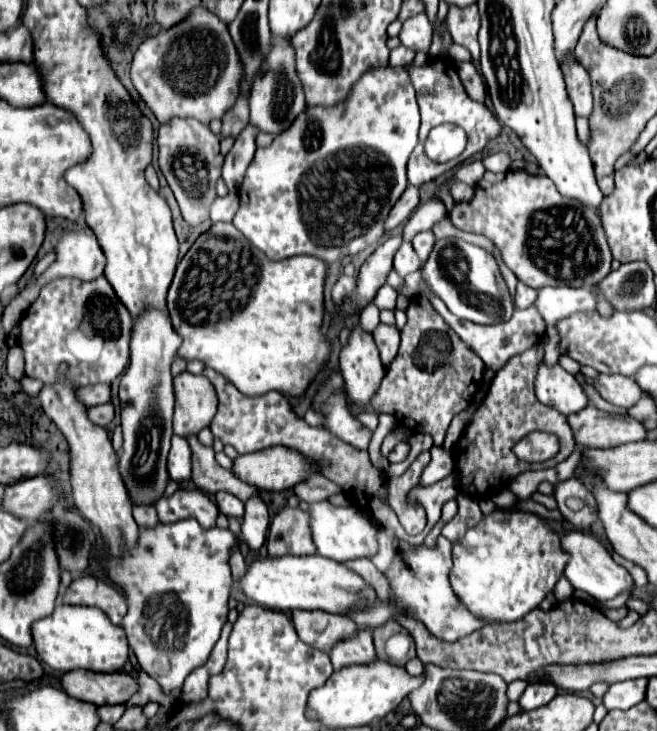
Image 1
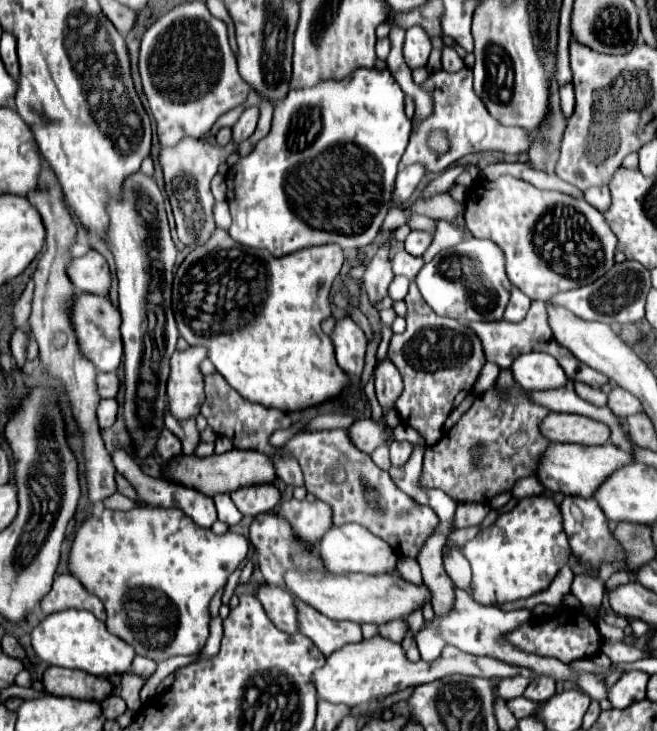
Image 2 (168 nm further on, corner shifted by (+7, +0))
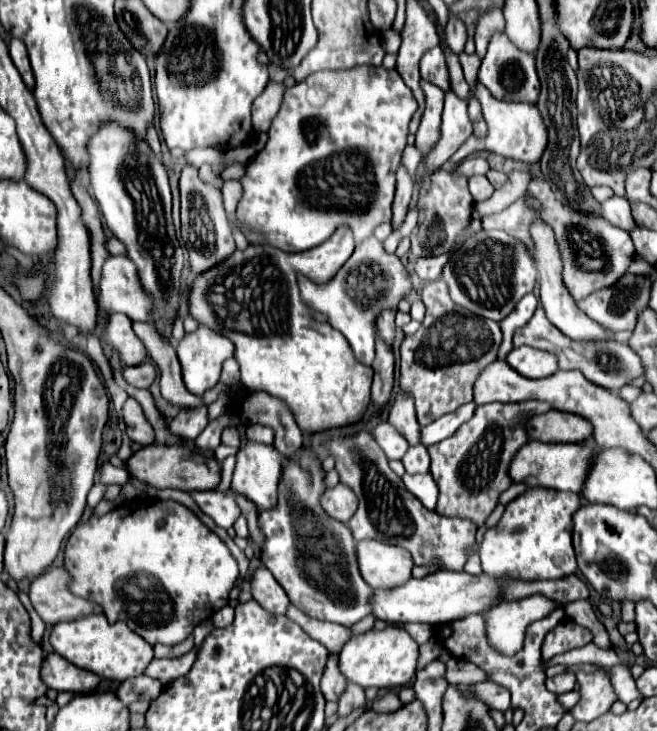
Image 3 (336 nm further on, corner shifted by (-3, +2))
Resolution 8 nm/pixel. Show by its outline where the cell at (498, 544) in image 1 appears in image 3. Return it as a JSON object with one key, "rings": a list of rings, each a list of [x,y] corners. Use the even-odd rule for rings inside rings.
{"rings":[[[551,488],[525,490],[521,496],[517,496],[513,502],[505,506],[505,512],[499,524],[485,532],[485,538],[479,548],[483,572],[495,578],[509,574],[513,580],[547,580],[547,578],[563,578],[563,576],[575,574],[577,560],[571,546],[571,534],[573,534],[573,514],[579,508],[581,508],[581,498],[577,492],[559,492]]]}

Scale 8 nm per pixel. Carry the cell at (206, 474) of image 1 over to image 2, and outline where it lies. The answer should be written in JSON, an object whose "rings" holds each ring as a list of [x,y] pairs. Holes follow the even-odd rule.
{"rings":[[[165,416],[165,426],[181,440],[183,454],[193,456],[199,440],[199,432],[195,428],[195,420],[173,420],[173,416]]]}

